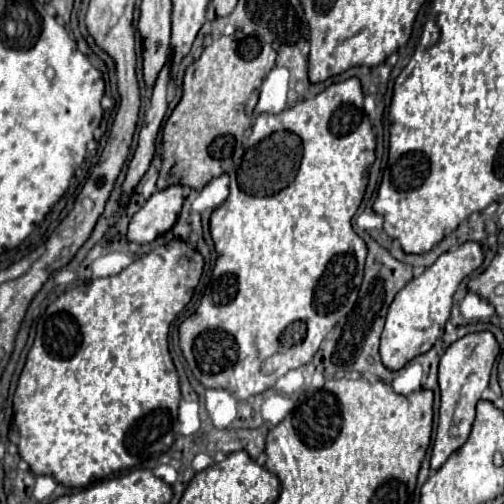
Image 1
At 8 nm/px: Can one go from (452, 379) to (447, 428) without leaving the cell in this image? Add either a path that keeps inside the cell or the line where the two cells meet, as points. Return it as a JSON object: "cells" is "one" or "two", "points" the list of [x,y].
{"cells":"one","points":[[452,388]]}

